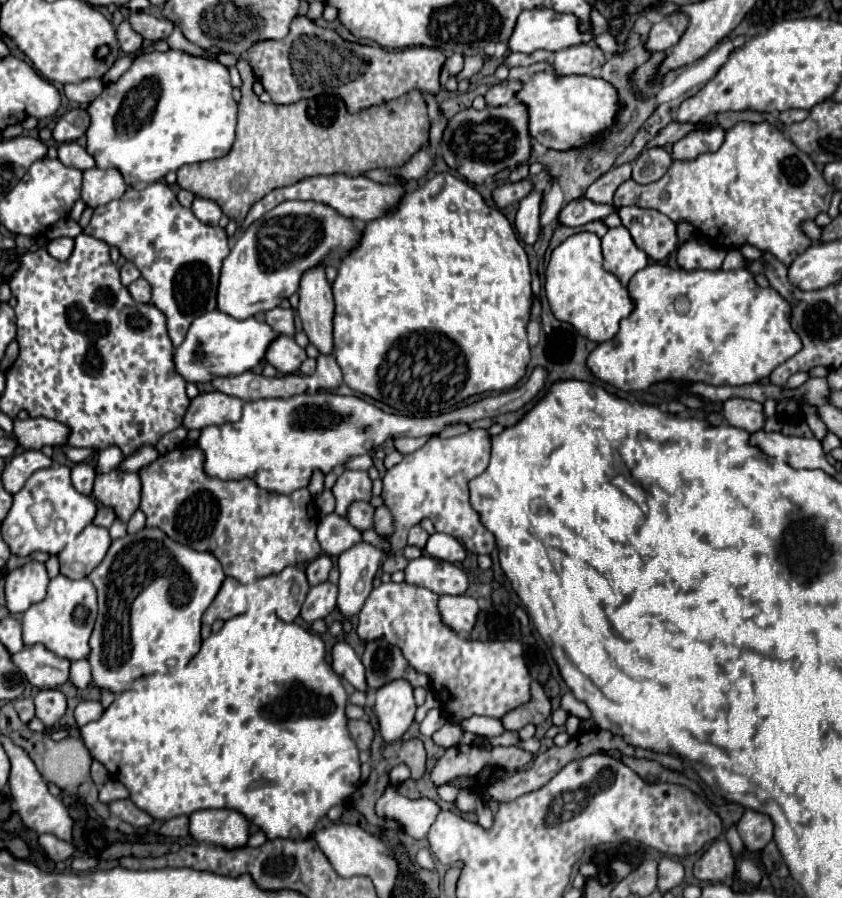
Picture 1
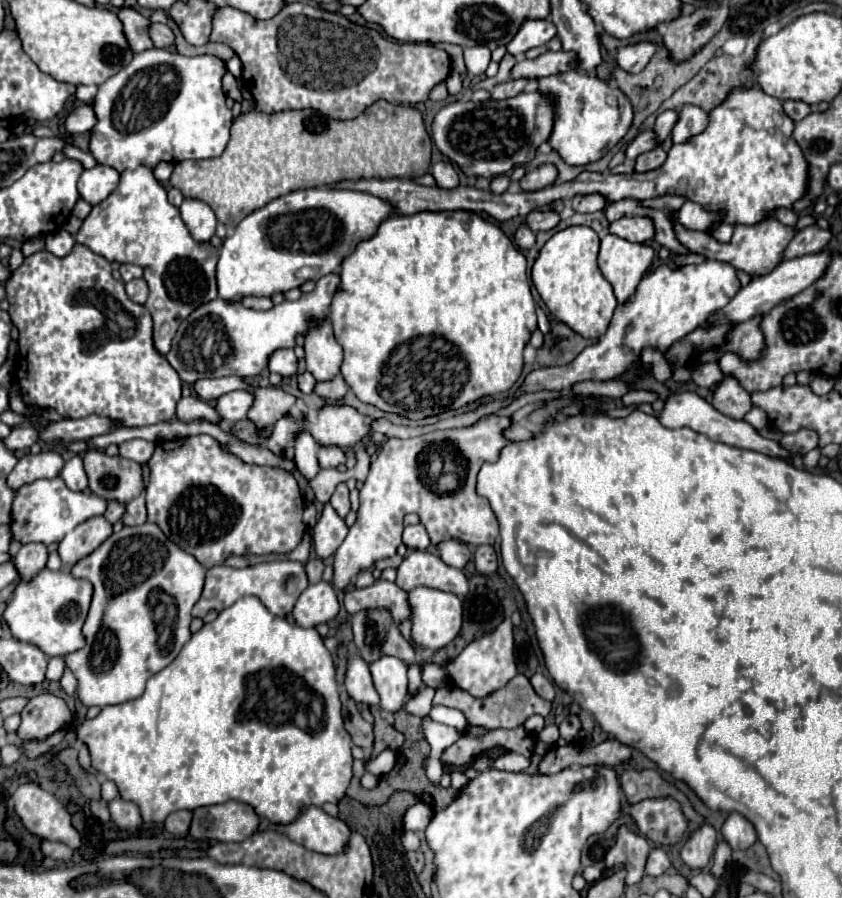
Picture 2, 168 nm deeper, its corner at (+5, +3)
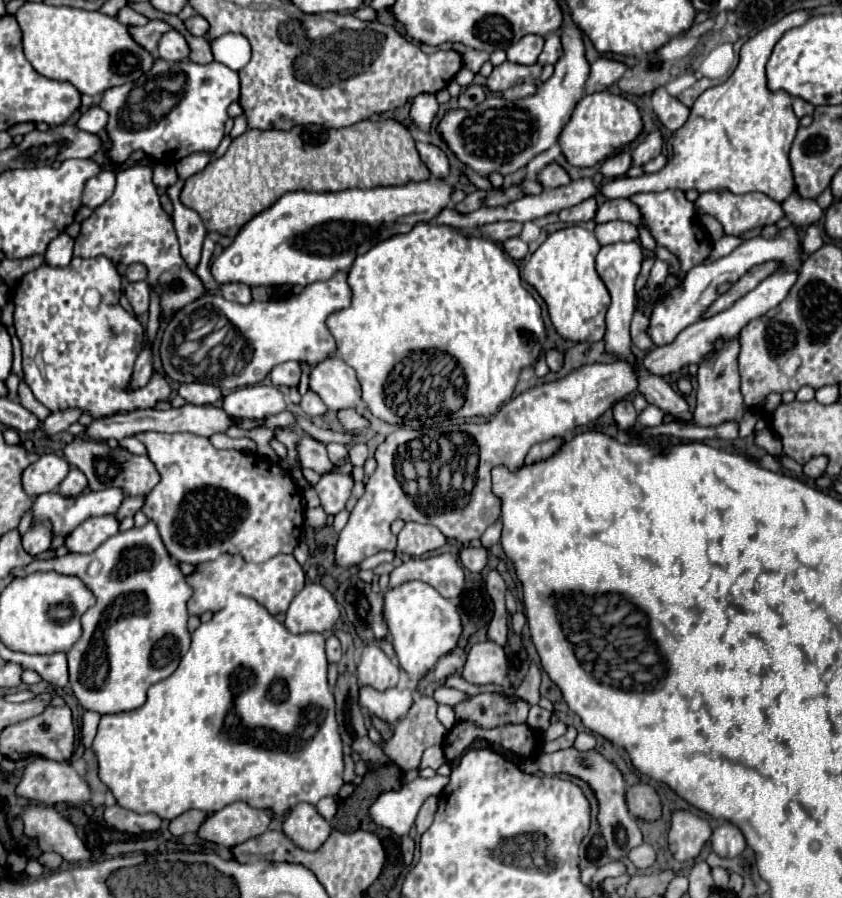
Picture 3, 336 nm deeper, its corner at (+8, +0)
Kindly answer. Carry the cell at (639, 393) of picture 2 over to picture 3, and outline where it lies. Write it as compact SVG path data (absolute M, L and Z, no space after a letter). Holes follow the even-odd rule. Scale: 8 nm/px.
M619 400L613 406L613 420L615 420L617 428L621 428L621 430L631 428L635 424L635 418L637 418L637 412L629 400Z

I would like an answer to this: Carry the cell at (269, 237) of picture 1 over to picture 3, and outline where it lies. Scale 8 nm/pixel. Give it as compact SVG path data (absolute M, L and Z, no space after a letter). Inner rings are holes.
M443 180L409 182L403 186L387 188L351 188L341 192L287 192L271 208L249 220L241 232L235 236L233 244L225 248L211 264L211 274L219 284L243 282L247 286L277 286L277 284L313 284L319 280L329 280L337 270L349 270L353 260L365 254L371 246L387 240L389 236L411 232L419 222L431 222L441 210L449 206L453 186Z

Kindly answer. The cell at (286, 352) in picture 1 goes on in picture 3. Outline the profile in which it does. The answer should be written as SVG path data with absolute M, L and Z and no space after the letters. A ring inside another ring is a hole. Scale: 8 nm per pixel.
M283 362L269 374L273 386L297 386L301 378L301 366L297 362Z

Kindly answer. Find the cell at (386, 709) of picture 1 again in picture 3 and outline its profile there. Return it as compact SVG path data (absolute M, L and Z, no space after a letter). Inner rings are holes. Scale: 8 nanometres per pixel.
M367 644L357 664L357 678L365 686L371 686L375 690L387 690L397 684L399 666L391 658L387 658L387 654L379 646Z

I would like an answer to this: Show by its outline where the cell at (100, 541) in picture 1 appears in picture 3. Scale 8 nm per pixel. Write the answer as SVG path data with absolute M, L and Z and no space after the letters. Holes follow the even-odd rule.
M115 516L87 518L69 534L65 546L71 552L93 552L117 532L119 532L119 520Z

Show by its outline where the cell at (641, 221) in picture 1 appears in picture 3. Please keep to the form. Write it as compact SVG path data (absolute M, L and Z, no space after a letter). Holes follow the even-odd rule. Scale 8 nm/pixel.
M613 220L613 222L605 222L605 224L597 224L595 236L601 246L623 242L623 240L629 242L629 240L637 240L637 228L631 222Z

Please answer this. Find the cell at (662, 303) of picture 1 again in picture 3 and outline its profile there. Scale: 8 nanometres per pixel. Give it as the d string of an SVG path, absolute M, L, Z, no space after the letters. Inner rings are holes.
M793 226L781 230L775 238L751 238L741 242L731 254L709 262L709 264L699 264L695 268L691 268L683 280L683 288L673 288L667 296L659 298L657 304L651 310L651 324L649 324L649 336L653 340L655 346L665 346L671 344L677 334L681 330L685 330L687 326L691 326L693 322L699 320L699 316L705 312L705 308L717 298L717 286L723 282L735 282L739 280L745 272L749 272L749 268L753 266L761 266L769 260L775 258L775 262L779 264L779 270L787 270L787 272L797 272L801 268L801 254L803 254L803 246L801 246L801 238L797 234L797 230Z

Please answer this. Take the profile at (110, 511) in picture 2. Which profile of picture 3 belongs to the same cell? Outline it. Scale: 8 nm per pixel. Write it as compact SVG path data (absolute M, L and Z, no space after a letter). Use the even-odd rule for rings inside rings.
M127 496L115 516L117 516L119 520L123 520L125 516L133 516L137 510L141 510L143 502L145 502L145 496Z

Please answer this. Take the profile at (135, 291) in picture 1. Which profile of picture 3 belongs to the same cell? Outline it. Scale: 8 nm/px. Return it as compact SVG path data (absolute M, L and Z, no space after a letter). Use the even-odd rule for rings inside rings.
M131 282L125 288L125 296L135 314L147 314L149 310L149 286L147 282Z

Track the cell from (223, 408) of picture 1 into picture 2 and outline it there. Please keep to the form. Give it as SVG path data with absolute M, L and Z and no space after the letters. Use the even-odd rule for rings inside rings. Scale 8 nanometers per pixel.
M232 391L232 393L226 393L216 399L216 411L222 419L228 419L234 423L234 421L240 421L246 417L252 401L254 399L248 391Z

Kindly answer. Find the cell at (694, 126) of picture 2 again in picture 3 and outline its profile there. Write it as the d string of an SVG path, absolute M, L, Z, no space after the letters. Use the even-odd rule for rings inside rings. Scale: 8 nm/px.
M665 88L653 90L651 106L653 106L653 112L657 114L659 122L669 130L681 128L689 118L689 108L683 106L677 98L669 96Z

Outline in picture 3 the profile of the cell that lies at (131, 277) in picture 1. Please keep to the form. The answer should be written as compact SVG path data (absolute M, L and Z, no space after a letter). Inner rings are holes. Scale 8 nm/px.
M131 264L125 274L127 282L137 282L137 280L147 280L147 268L143 264Z

